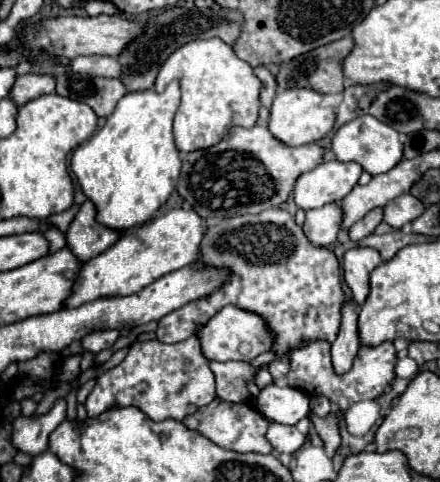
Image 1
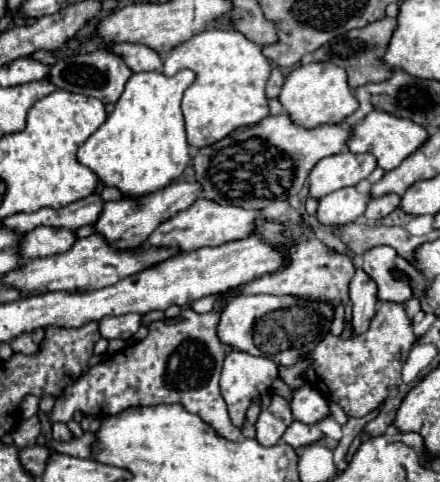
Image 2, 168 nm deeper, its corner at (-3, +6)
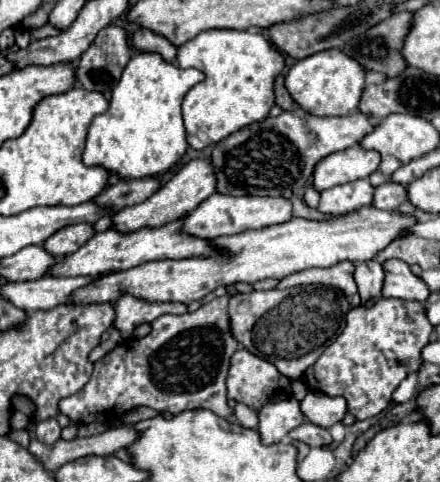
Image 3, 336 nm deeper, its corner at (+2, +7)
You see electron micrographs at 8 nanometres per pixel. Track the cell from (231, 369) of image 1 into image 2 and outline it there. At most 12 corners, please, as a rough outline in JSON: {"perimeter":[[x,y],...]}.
{"perimeter":[[232,351],[222,369],[230,419],[242,427],[252,399],[278,377],[268,357]]}

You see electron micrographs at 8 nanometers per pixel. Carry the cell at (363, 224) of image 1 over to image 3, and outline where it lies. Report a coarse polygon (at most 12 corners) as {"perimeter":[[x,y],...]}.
{"perimeter":[[385,182],[375,188],[373,206],[393,212],[407,200],[405,186]]}

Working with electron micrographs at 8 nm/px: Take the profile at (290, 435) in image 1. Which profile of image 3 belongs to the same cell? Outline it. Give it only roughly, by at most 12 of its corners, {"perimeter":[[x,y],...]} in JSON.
{"perimeter":[[309,420],[289,432],[311,448],[333,442],[329,432]]}

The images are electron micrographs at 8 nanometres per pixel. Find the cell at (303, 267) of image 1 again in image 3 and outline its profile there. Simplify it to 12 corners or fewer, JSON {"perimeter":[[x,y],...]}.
{"perimeter":[[353,262],[307,268],[285,276],[275,288],[323,284],[353,296]]}

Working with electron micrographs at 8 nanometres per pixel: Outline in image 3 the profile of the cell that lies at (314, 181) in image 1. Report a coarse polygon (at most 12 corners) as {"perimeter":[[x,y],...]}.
{"perimeter":[[359,144],[315,166],[313,188],[323,192],[367,178],[381,156]]}

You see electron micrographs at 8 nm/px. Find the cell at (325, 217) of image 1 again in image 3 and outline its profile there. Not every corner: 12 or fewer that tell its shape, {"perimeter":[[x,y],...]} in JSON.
{"perimeter":[[369,180],[321,192],[317,210],[345,216],[373,202]]}

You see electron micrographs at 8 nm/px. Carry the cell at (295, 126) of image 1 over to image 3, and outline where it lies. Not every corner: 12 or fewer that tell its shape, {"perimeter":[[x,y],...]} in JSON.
{"perimeter":[[339,50],[299,60],[285,76],[313,116],[357,110],[365,70]]}

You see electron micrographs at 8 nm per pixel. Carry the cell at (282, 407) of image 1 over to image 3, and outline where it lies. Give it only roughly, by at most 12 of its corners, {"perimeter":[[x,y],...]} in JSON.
{"perimeter":[[307,392],[301,412],[327,428],[343,420],[347,404],[321,392]]}

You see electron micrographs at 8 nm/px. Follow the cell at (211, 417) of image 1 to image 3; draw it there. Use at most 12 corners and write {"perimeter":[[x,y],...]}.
{"perimeter":[[295,398],[259,410],[263,444],[281,442],[301,422]]}

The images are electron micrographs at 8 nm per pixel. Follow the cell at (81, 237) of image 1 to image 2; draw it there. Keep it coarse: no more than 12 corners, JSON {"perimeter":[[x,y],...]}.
{"perimeter":[[196,181],[104,203],[96,231],[136,249],[200,195]]}

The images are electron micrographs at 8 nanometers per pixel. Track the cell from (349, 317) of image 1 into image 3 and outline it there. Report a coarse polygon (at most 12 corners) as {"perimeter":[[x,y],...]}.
{"perimeter":[[377,260],[355,266],[361,304],[381,298],[383,268]]}

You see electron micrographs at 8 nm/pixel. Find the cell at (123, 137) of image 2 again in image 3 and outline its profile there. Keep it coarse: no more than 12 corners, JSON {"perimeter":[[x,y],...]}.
{"perimeter":[[137,52],[83,164],[123,180],[175,168],[203,72]]}

